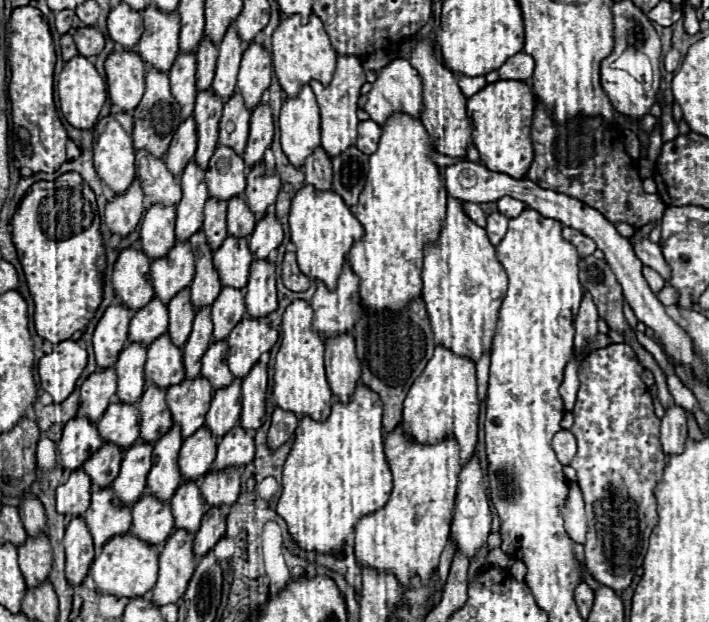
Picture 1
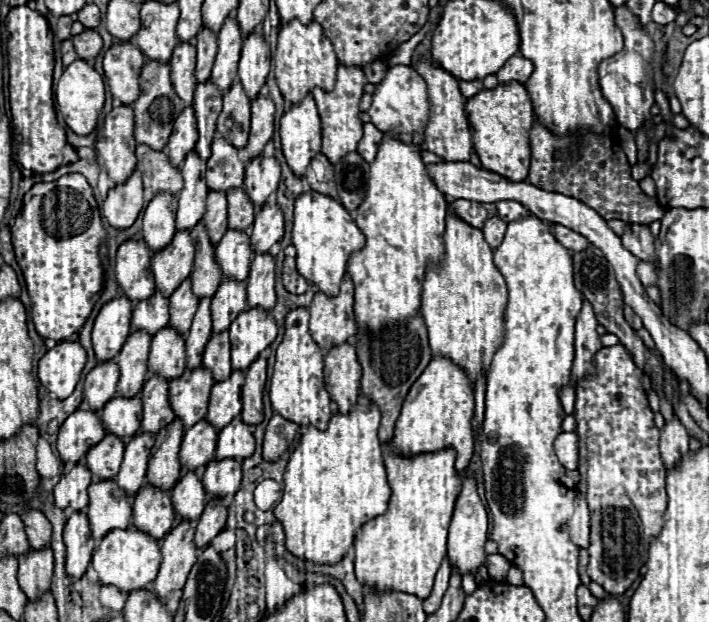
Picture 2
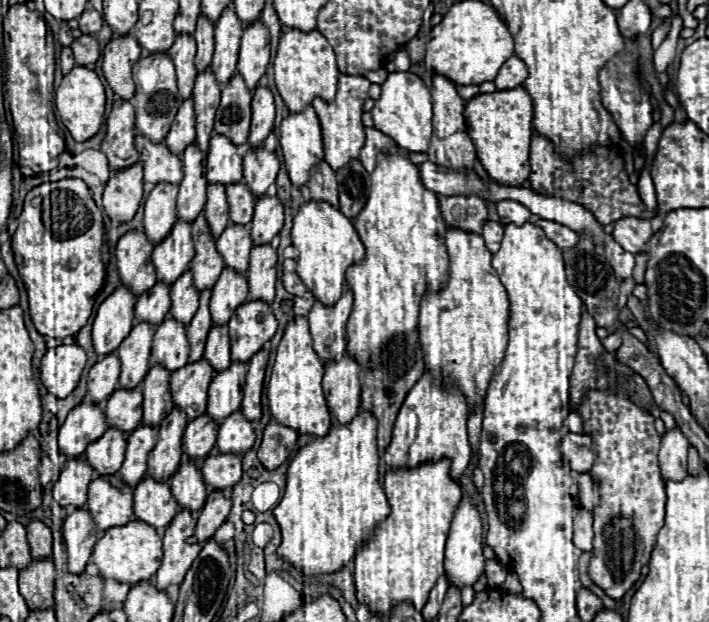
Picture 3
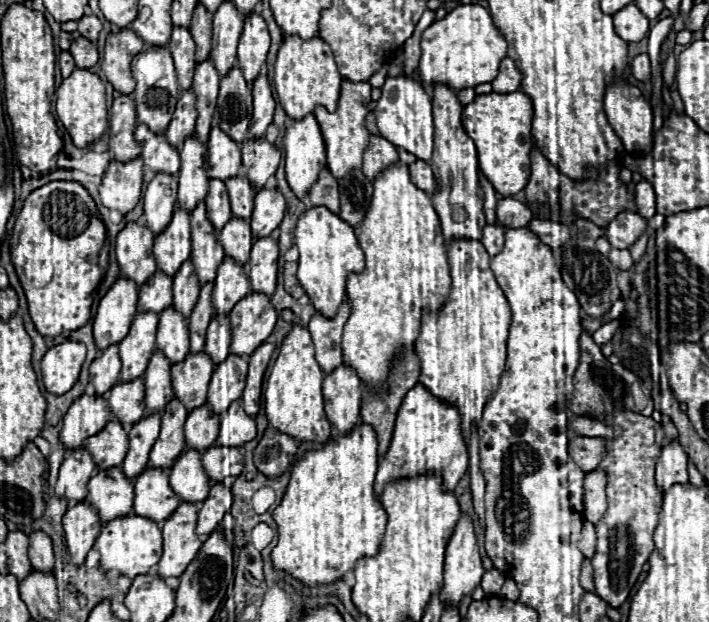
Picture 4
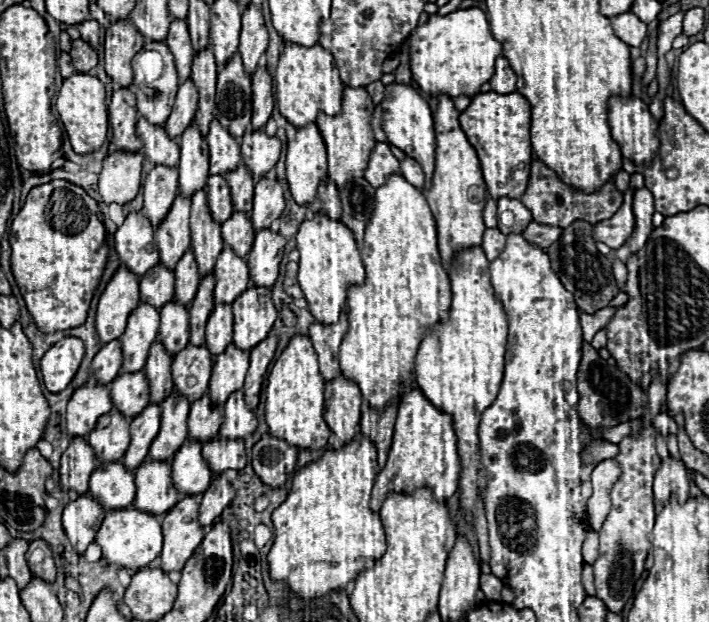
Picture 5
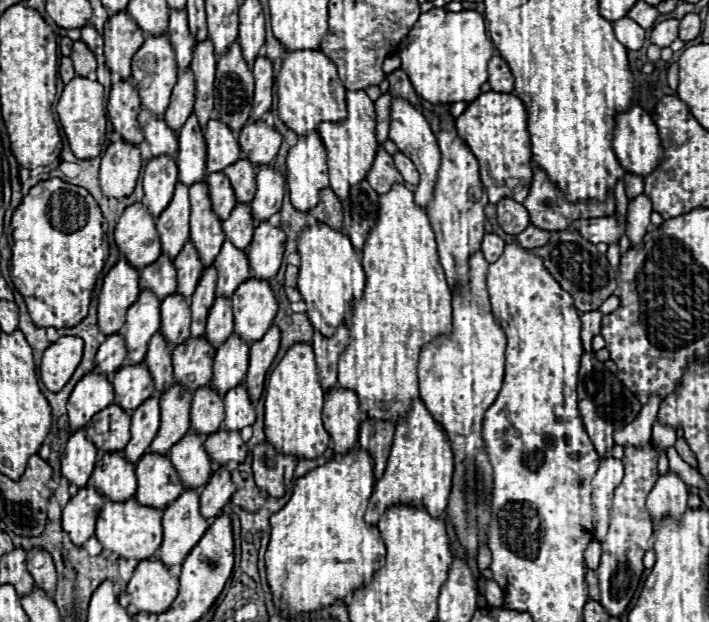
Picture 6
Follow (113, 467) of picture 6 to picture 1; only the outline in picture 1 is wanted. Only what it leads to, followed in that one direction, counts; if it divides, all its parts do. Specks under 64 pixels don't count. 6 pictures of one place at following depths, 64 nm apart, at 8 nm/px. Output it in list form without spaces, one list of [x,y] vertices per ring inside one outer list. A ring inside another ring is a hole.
[[[104,488],[92,490],[92,504],[84,512],[84,520],[94,538],[94,546],[102,550],[102,546],[110,538],[124,536],[130,532],[132,514],[130,508],[118,500],[112,488]]]

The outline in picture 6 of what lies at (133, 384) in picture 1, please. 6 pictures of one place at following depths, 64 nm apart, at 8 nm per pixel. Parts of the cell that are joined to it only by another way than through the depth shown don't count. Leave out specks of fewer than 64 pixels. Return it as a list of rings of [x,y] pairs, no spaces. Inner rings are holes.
[[[142,292],[138,300],[128,308],[124,340],[126,340],[126,362],[142,364],[150,338],[160,330],[160,302],[150,292]]]

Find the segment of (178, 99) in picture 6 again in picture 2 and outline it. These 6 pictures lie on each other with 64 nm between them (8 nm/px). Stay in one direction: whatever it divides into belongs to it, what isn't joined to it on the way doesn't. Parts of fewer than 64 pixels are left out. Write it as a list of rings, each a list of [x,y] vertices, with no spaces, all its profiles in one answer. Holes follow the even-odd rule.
[[[186,108],[178,120],[174,122],[174,130],[170,136],[170,142],[166,146],[166,154],[170,158],[170,164],[180,166],[186,158],[186,154],[190,154],[194,150],[194,144],[198,140],[198,130],[196,130],[196,118],[194,118],[194,110]]]

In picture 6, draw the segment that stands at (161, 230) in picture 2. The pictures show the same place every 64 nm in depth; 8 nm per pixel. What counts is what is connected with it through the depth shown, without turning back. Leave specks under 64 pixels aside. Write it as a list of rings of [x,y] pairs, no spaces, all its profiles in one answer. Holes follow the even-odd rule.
[[[168,156],[152,158],[144,168],[144,200],[142,204],[150,210],[154,218],[166,210],[170,198],[174,196],[174,186],[178,182],[176,160]]]

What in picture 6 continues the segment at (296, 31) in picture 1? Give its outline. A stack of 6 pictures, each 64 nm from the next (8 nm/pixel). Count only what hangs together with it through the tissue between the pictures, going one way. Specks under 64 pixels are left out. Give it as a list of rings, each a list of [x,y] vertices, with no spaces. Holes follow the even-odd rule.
[[[292,50],[286,52],[276,78],[278,84],[278,114],[284,124],[298,136],[318,128],[322,120],[338,122],[346,118],[346,88],[338,80],[334,62],[322,50]]]

